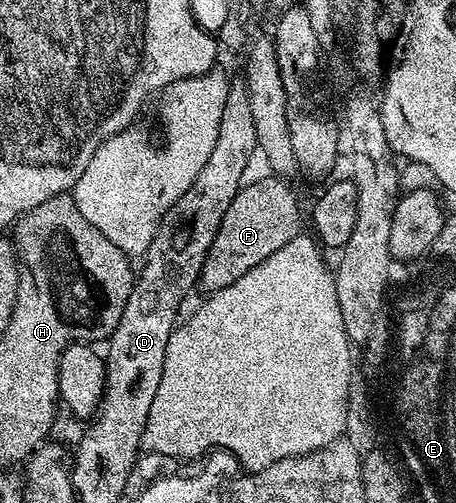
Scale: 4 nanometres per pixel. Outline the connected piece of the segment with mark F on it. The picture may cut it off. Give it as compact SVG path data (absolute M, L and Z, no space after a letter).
M264 174L258 180L250 179L242 183L241 189L231 198L223 222L207 250L207 258L201 267L199 288L205 294L212 294L239 282L247 270L259 266L280 250L288 240L298 235L301 224L301 204L297 201L297 192L288 179L274 174Z

